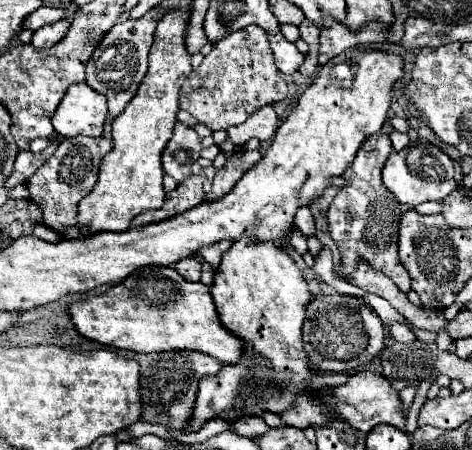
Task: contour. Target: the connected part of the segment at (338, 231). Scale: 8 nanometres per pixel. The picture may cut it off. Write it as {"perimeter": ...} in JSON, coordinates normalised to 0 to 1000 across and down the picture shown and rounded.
{"perimeter":[[[805,296],[788,300],[788,309],[780,309],[763,327],[750,362],[725,389],[742,402],[742,411],[725,420],[703,447],[695,464],[695,496],[699,496],[699,522],[712,536],[725,567],[725,607],[729,607],[725,616],[742,611],[754,598],[758,576],[771,576],[784,593],[818,607],[852,651],[864,651],[869,616],[843,576],[843,496],[852,482],[847,464],[852,456],[809,407],[809,371],[826,340],[831,318],[822,300]]]}

